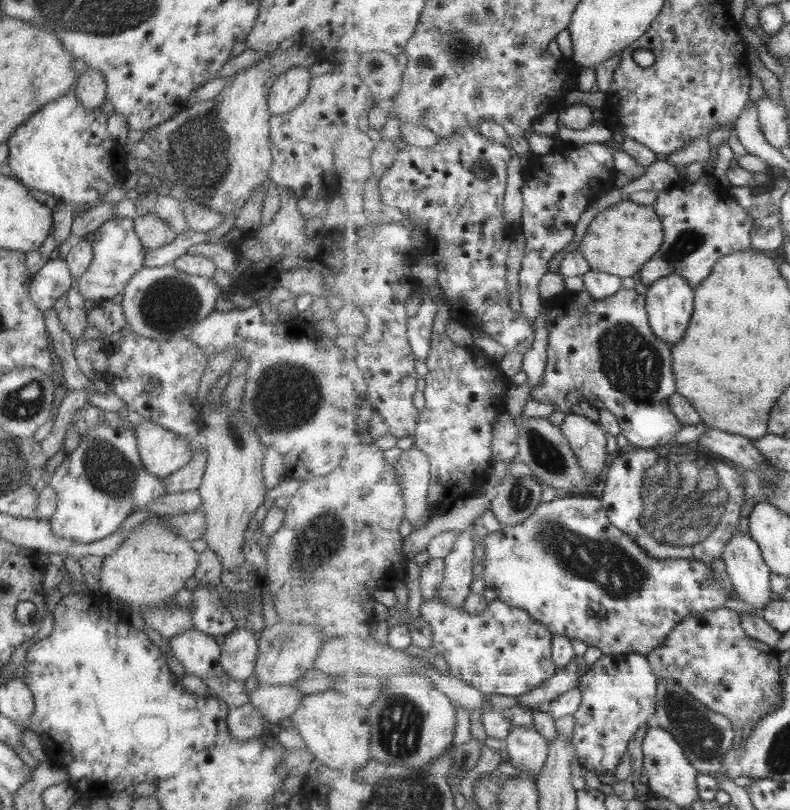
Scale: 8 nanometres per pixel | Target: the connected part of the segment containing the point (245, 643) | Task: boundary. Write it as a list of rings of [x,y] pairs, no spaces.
[[[236,629],[225,636],[220,646],[218,663],[226,676],[244,682],[253,674],[256,662],[258,634],[244,629]]]

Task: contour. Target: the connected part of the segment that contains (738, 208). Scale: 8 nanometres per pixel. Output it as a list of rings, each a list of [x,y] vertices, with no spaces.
[[[705,173],[703,178],[694,182],[686,177],[681,178],[676,186],[658,193],[653,205],[664,224],[664,243],[660,251],[641,269],[640,274],[633,277],[634,280],[639,280],[647,287],[659,278],[663,278],[661,273],[665,272],[668,275],[679,273],[687,277],[696,289],[702,280],[712,275],[714,266],[720,258],[735,252],[755,249],[752,243],[753,216],[736,201],[730,190],[727,190],[721,184],[721,180],[715,178],[713,174]]]

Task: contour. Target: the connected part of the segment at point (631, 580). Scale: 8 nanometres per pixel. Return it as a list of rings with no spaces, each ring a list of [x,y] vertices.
[[[574,497],[554,498],[551,502],[543,502],[528,520],[517,526],[500,525],[500,529],[494,533],[489,533],[484,539],[484,578],[485,587],[496,593],[499,600],[505,601],[509,605],[525,609],[530,612],[541,624],[544,624],[549,631],[555,635],[567,636],[569,639],[580,640],[586,646],[597,647],[605,655],[621,655],[637,653],[648,657],[653,651],[660,648],[673,632],[674,628],[682,620],[697,613],[704,613],[708,610],[723,608],[725,602],[729,600],[731,590],[734,586],[729,577],[721,582],[717,581],[715,572],[705,563],[688,559],[653,559],[635,542],[629,535],[621,531],[611,522],[607,510],[602,504],[601,497]]]

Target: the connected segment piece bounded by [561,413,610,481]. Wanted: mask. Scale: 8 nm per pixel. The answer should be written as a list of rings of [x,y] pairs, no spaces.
[[[569,413],[565,416],[561,424],[562,433],[570,440],[572,449],[579,457],[581,466],[586,470],[588,477],[594,481],[603,474],[603,470],[607,468],[607,434],[599,422],[595,424],[589,417],[581,416],[579,413]]]

